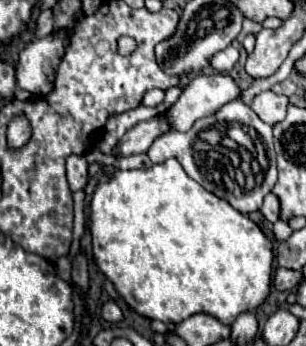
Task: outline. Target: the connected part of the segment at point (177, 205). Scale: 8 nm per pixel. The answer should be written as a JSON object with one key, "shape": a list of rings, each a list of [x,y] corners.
{"shape":[[[174,157],[166,159],[164,163],[152,165],[148,169],[130,169],[130,171],[116,169],[114,173],[104,175],[96,183],[96,189],[94,189],[94,195],[92,195],[90,233],[92,233],[92,257],[94,257],[94,263],[108,277],[108,281],[112,281],[112,285],[116,287],[120,297],[142,317],[180,323],[180,321],[188,319],[190,315],[208,313],[208,315],[216,317],[216,319],[220,319],[222,323],[232,325],[232,321],[242,311],[254,311],[260,303],[264,303],[264,299],[270,293],[270,275],[272,275],[274,255],[272,255],[272,243],[268,241],[268,237],[262,233],[262,229],[254,221],[250,221],[248,215],[242,215],[240,211],[232,209],[232,205],[228,205],[224,199],[216,197],[214,193],[210,193],[202,185],[198,185],[194,179],[190,179],[186,175],[186,171],[182,169],[182,165],[178,163],[178,159],[174,159]]]}

